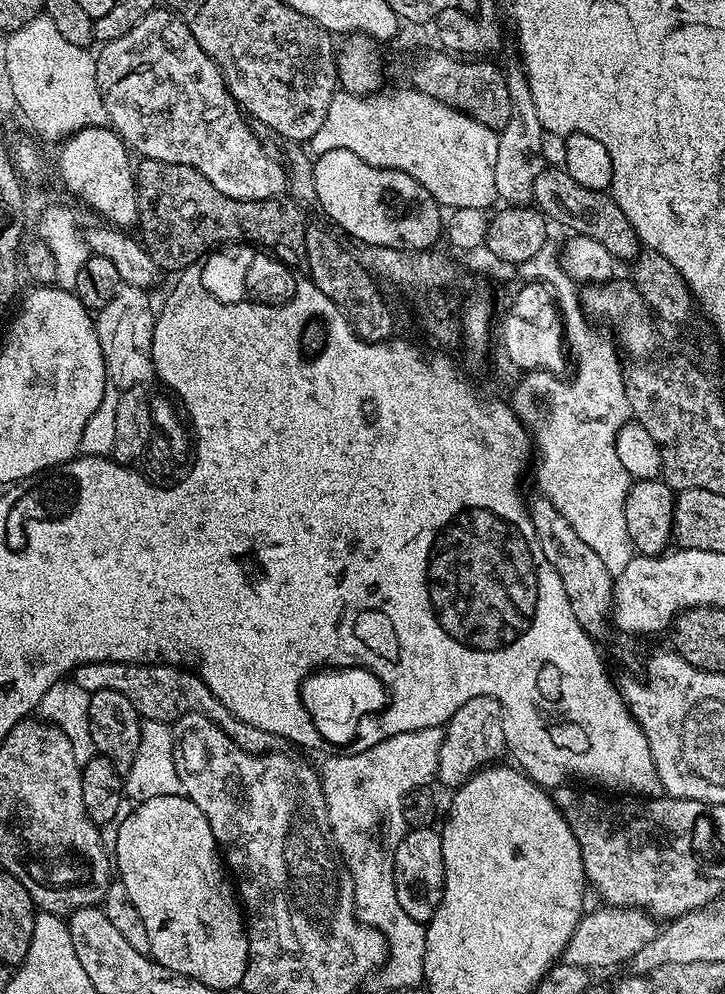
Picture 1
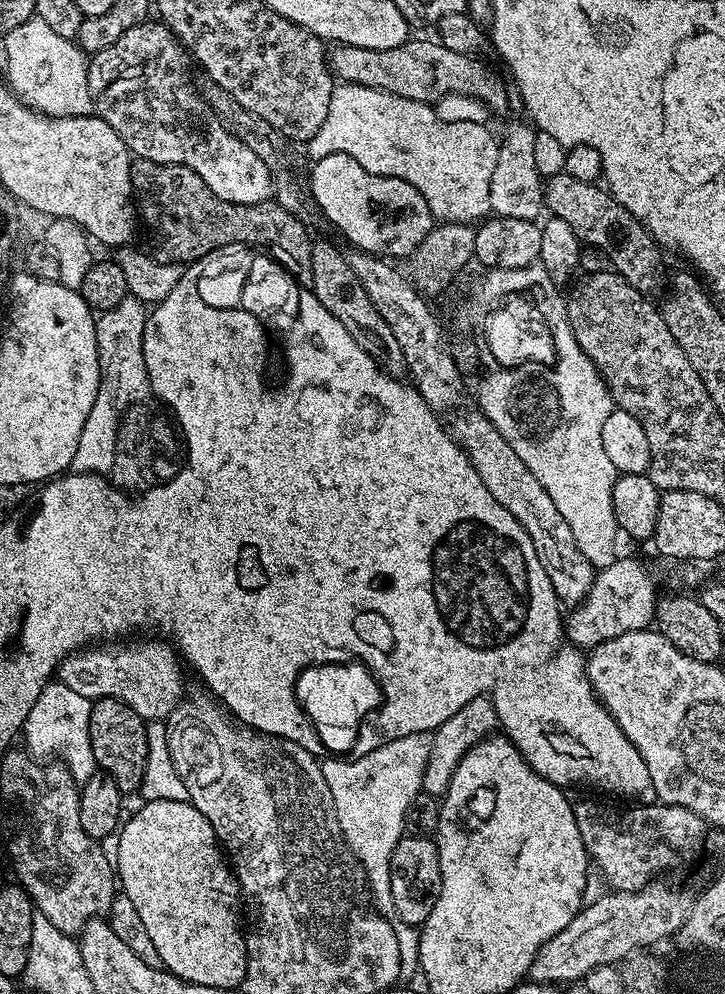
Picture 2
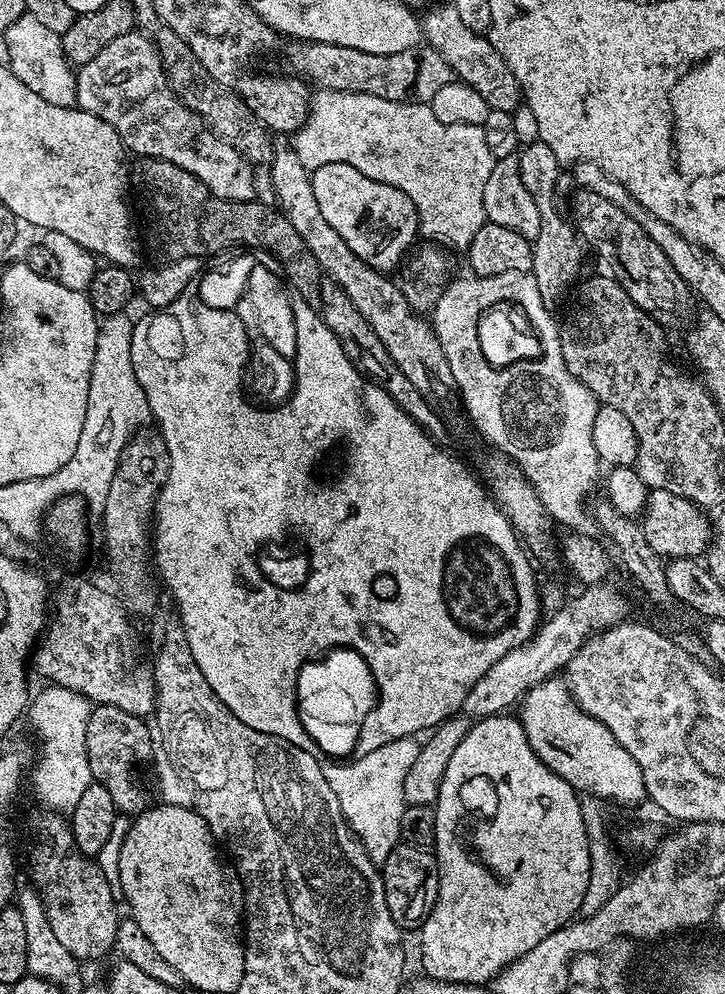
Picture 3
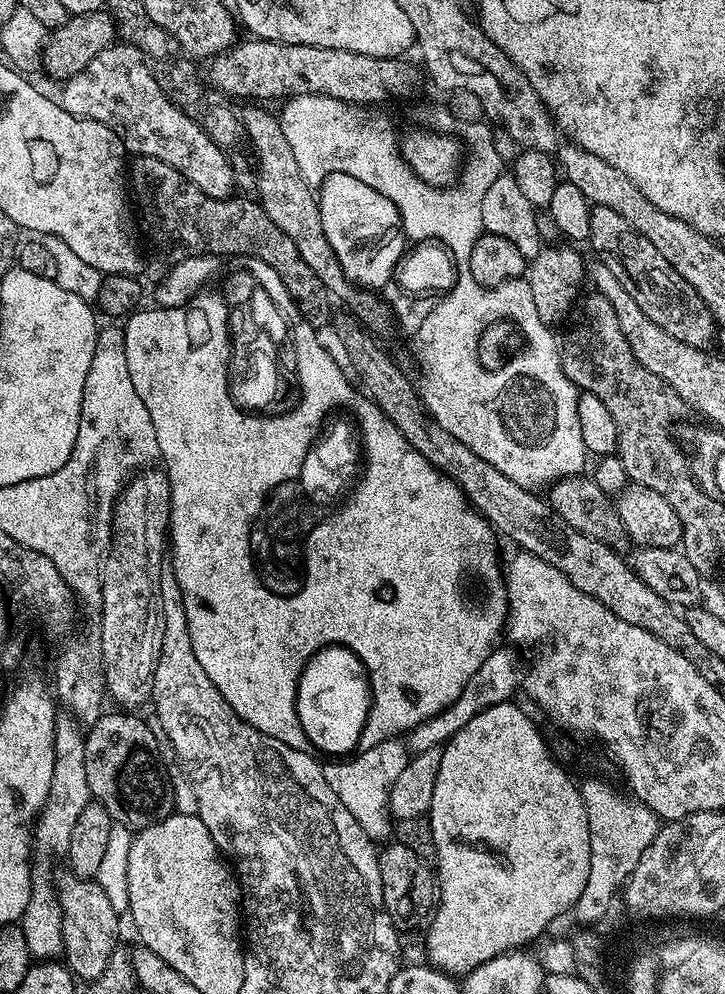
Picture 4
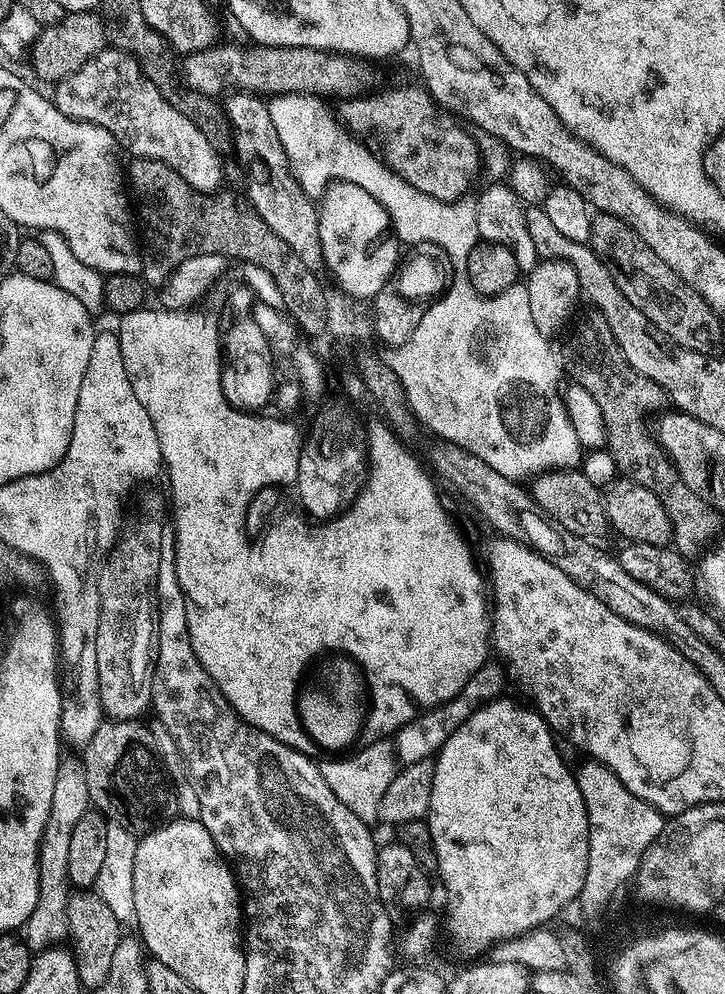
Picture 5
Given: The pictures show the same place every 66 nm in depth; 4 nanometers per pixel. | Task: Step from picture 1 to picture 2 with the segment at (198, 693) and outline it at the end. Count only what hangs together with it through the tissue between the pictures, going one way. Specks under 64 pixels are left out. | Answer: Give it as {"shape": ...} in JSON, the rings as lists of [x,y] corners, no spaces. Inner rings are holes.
{"shape":[[[163,639],[160,640],[140,640],[137,644],[112,642],[109,643],[112,644],[109,648],[100,648],[104,646],[82,648],[61,662],[58,669],[59,683],[70,686],[70,690],[75,690],[78,694],[82,694],[82,698],[93,702],[102,698],[114,698],[118,702],[130,706],[130,710],[134,710],[134,714],[138,714],[145,722],[149,720],[167,721],[168,715],[184,699],[186,689],[184,689],[184,678],[180,674],[176,662],[176,660],[178,661],[177,653]]]}

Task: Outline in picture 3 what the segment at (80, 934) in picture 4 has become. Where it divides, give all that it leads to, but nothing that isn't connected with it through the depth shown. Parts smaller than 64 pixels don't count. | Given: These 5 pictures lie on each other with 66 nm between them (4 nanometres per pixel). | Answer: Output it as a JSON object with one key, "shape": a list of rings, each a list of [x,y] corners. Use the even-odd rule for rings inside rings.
{"shape":[[[48,810],[41,811],[41,813],[41,816],[34,817],[28,824],[28,832],[32,835],[33,840],[33,844],[28,848],[28,872],[32,875],[32,880],[30,880],[31,887],[36,889],[36,893],[40,896],[40,901],[44,904],[46,918],[50,922],[50,930],[54,930],[54,935],[57,936],[58,942],[62,942],[62,946],[66,946],[66,950],[70,950],[70,954],[74,954],[74,958],[78,961],[87,962],[87,960],[96,960],[107,948],[111,949],[116,942],[116,926],[118,923],[118,915],[116,916],[117,893],[110,890],[110,882],[106,882],[106,874],[102,874],[102,870],[95,859],[83,856],[83,854],[80,853],[72,837],[72,829],[69,821],[65,819],[63,815],[53,814]]]}

